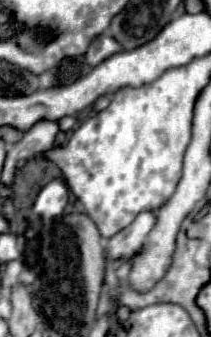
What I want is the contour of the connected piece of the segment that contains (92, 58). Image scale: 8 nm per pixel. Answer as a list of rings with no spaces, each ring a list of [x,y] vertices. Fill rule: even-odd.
[[[100,35],[98,39],[94,39],[94,43],[88,47],[88,51],[86,51],[86,63],[90,65],[90,67],[96,67],[98,63],[102,63],[104,59],[108,59],[110,55],[114,55],[114,53],[118,53],[122,47],[120,47],[120,43],[114,39],[114,37],[110,37],[110,35]]]

